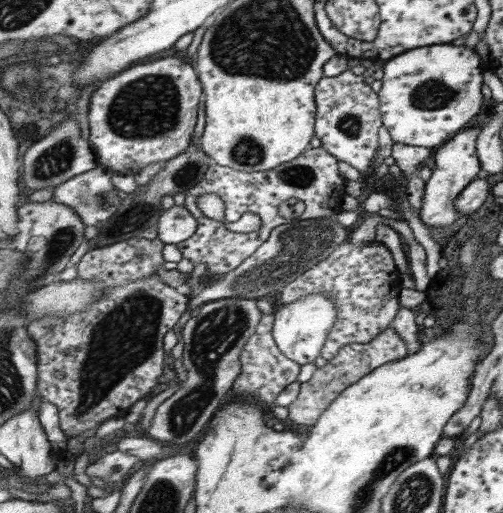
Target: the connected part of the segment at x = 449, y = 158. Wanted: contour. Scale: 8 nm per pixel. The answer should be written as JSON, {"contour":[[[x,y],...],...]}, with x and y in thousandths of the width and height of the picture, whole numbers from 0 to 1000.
{"contour":[[[960,240],[950,246],[911,253],[889,277],[859,296],[863,331],[843,359],[833,427],[843,439],[859,444],[893,444],[897,435],[911,425],[901,388],[934,357],[956,331],[944,296],[944,275]]]}

